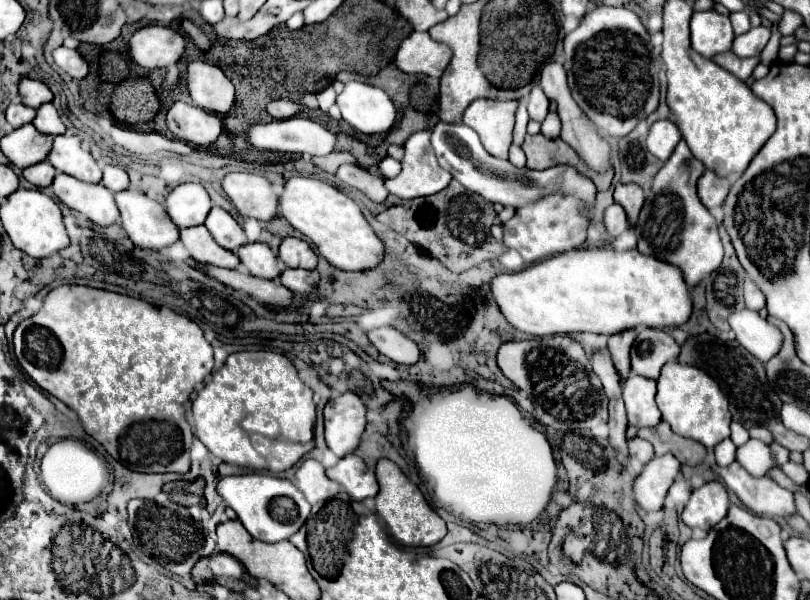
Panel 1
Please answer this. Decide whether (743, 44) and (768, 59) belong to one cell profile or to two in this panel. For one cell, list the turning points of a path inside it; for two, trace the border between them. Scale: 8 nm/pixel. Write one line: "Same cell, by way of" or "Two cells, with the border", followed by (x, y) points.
Two cells, with the border (760, 56), (761, 52), (767, 45), (772, 35), (771, 30), (768, 27), (762, 26)

